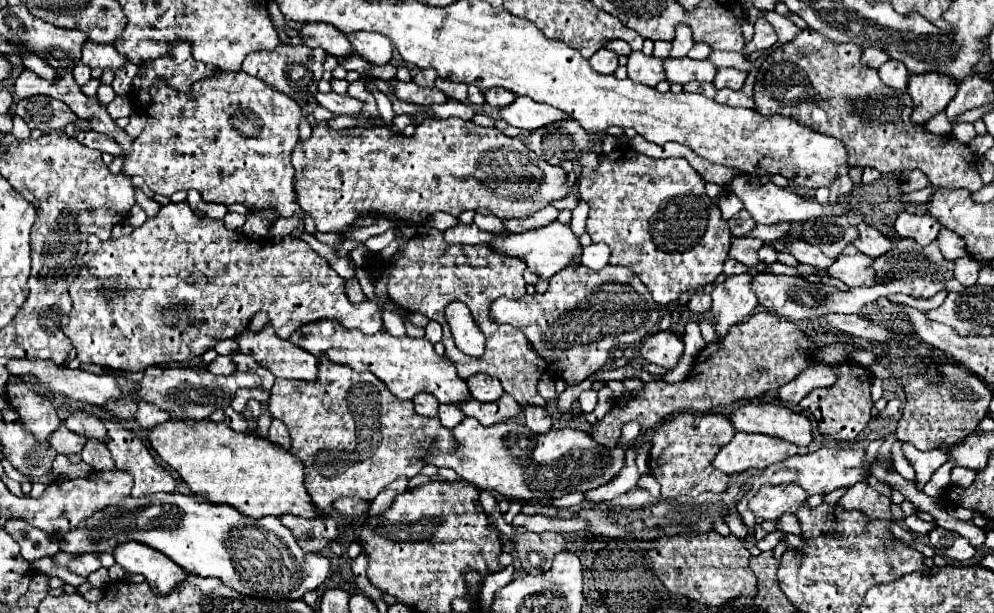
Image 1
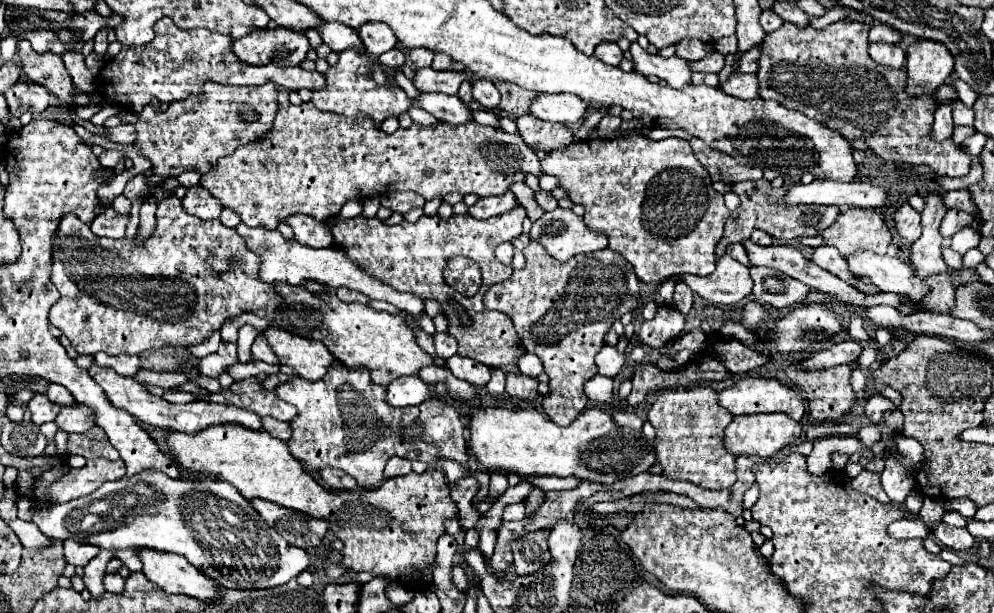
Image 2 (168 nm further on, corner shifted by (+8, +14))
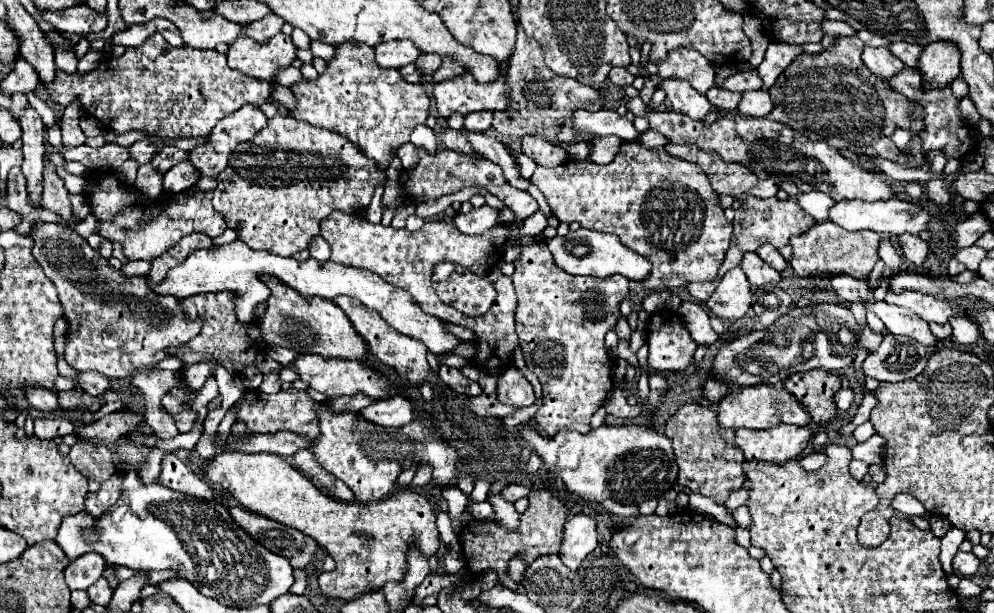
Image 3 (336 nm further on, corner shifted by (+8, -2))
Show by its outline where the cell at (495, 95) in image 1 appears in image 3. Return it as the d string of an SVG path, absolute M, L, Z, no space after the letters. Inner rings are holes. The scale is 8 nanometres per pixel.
M472 112L464 120L464 128L472 132L486 132L492 126L492 112Z

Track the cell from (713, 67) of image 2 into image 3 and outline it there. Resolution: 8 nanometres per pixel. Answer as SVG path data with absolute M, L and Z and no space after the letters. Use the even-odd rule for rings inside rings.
M756 70L752 72L738 72L732 74L730 78L724 80L724 84L720 88L724 90L732 90L732 92L746 92L746 90L758 90L762 86L760 76L756 74Z

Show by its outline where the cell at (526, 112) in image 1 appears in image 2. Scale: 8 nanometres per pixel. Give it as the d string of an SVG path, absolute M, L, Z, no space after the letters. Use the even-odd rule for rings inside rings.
M542 94L534 100L534 104L530 104L532 116L560 124L578 124L588 110L590 104L574 94Z

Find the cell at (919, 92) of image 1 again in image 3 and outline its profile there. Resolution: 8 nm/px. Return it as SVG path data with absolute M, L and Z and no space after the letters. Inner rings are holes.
M936 42L922 50L918 58L918 70L922 74L922 88L946 88L960 76L960 52L954 44Z

